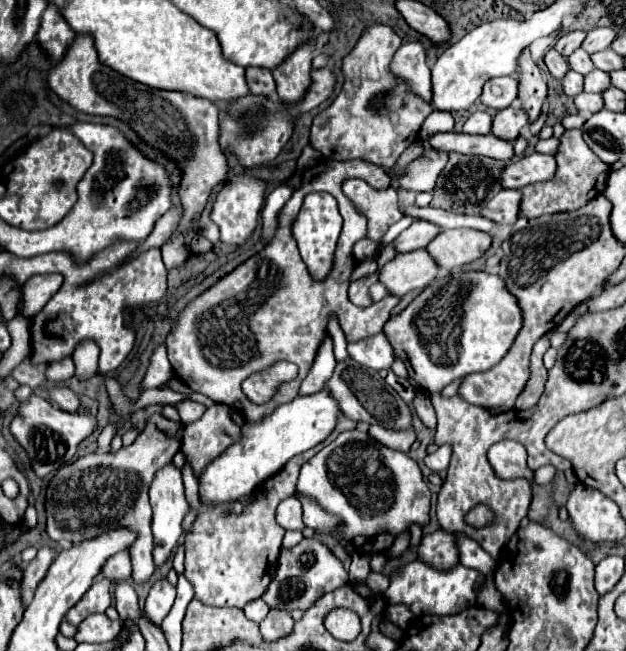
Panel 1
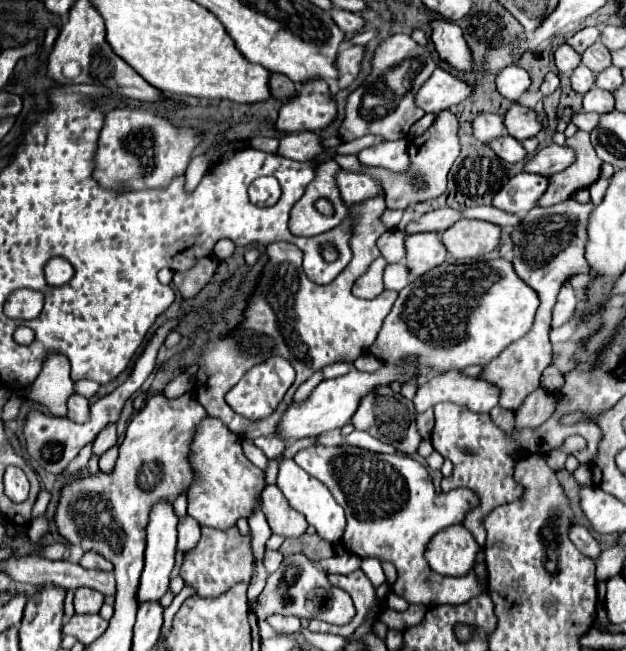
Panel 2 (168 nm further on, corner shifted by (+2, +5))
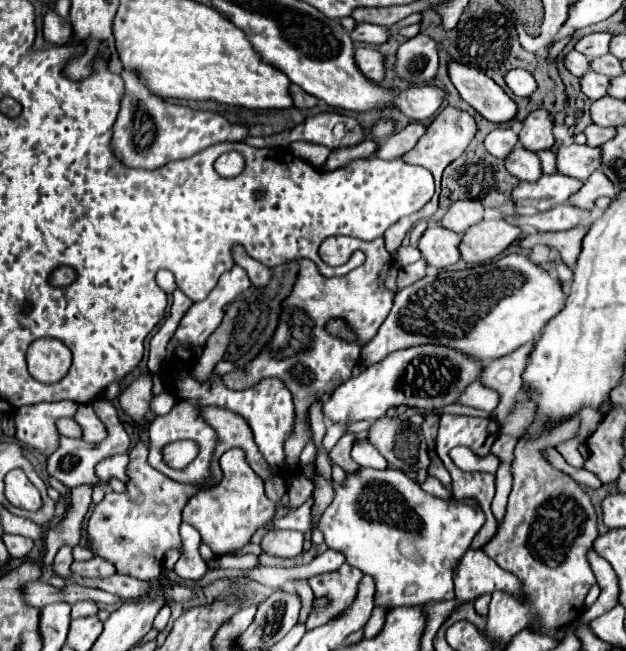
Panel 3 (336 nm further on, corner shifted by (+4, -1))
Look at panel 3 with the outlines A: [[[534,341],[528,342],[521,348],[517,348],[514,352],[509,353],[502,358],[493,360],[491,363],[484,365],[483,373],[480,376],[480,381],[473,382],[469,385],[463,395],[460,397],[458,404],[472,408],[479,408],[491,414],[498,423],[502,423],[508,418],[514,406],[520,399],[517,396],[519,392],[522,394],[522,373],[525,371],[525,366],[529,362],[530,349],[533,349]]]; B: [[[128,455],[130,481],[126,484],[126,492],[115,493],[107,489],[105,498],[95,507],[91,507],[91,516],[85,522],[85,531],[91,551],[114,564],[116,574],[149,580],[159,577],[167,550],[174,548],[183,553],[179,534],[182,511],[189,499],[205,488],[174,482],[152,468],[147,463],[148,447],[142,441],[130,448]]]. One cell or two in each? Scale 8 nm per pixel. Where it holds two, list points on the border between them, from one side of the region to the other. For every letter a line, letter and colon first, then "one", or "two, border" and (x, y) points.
A: two, border (479, 381), (485, 386), (490, 387), (498, 396), (498, 401), (491, 414)
B: one

